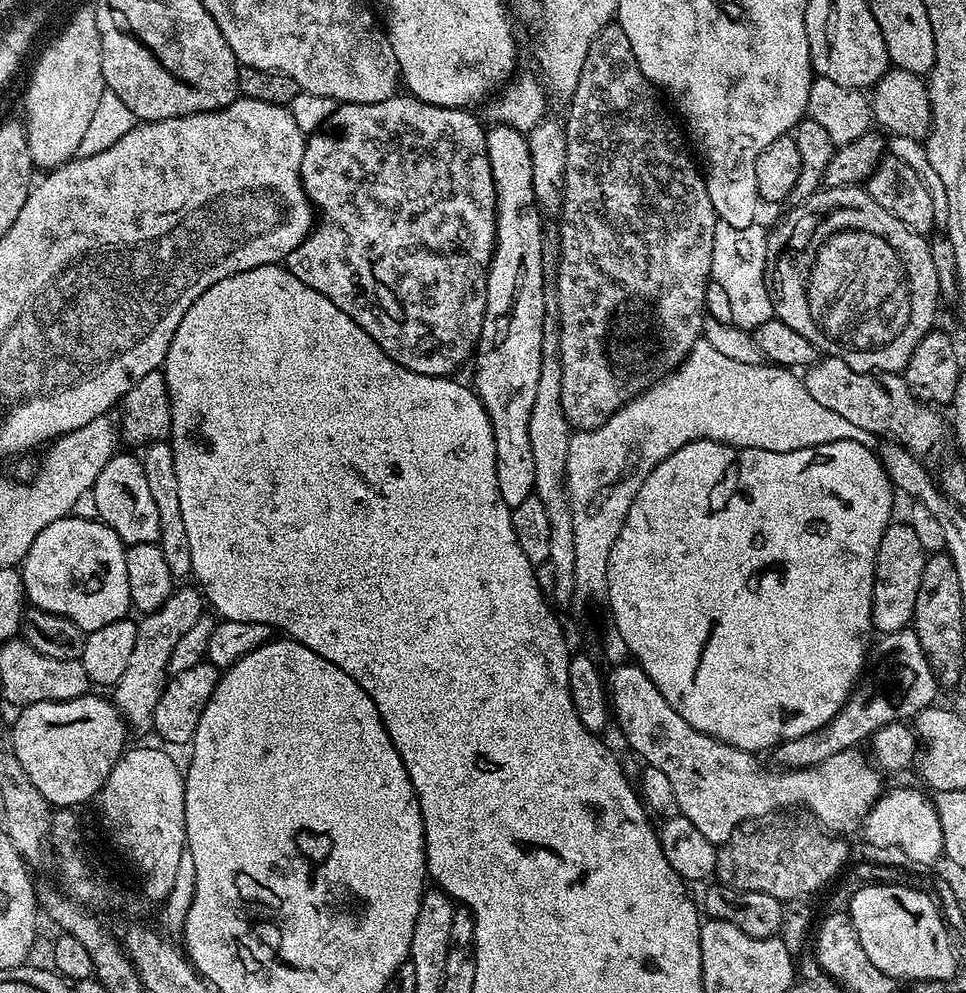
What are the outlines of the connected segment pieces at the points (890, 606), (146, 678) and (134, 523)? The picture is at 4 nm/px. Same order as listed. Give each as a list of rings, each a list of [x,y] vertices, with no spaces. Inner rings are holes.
[[[908,522],[889,523],[876,551],[876,581],[872,583],[872,626],[877,633],[897,632],[913,623],[926,553]]]
[[[177,587],[158,610],[147,613],[137,623],[134,651],[130,653],[130,666],[126,666],[126,674],[122,674],[122,678],[114,685],[114,703],[133,733],[153,731],[154,710],[170,676],[168,663],[170,656],[174,654],[174,646],[178,646],[178,638],[182,638],[182,634],[190,630],[190,626],[194,626],[200,616],[205,615],[206,601],[201,589],[191,587]]]
[[[123,454],[113,456],[110,462],[106,462],[106,466],[102,466],[102,474],[98,474],[96,485],[91,491],[98,506],[99,519],[110,525],[125,545],[155,544],[159,541],[158,508],[150,494],[144,465],[137,457],[135,460]]]

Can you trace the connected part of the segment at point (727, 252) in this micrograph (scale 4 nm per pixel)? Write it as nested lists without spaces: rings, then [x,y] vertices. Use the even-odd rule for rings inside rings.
[[[717,223],[714,234],[711,279],[722,286],[722,290],[726,290],[730,298],[732,323],[745,330],[755,330],[761,320],[770,320],[774,316],[772,293],[766,279],[766,269],[770,264],[768,236],[760,227],[759,223],[751,224],[749,228]]]

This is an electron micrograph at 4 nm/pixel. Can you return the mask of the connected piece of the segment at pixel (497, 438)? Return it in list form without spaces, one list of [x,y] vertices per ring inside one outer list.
[[[495,125],[487,131],[487,154],[490,158],[492,177],[495,178],[497,218],[496,248],[488,268],[486,314],[480,335],[478,351],[474,356],[476,384],[474,391],[484,403],[494,430],[494,454],[498,490],[513,509],[522,498],[534,492],[534,450],[530,450],[530,414],[534,410],[534,397],[538,395],[538,374],[542,374],[542,334],[544,333],[544,242],[542,218],[533,190],[533,162],[527,137],[516,128]]]

